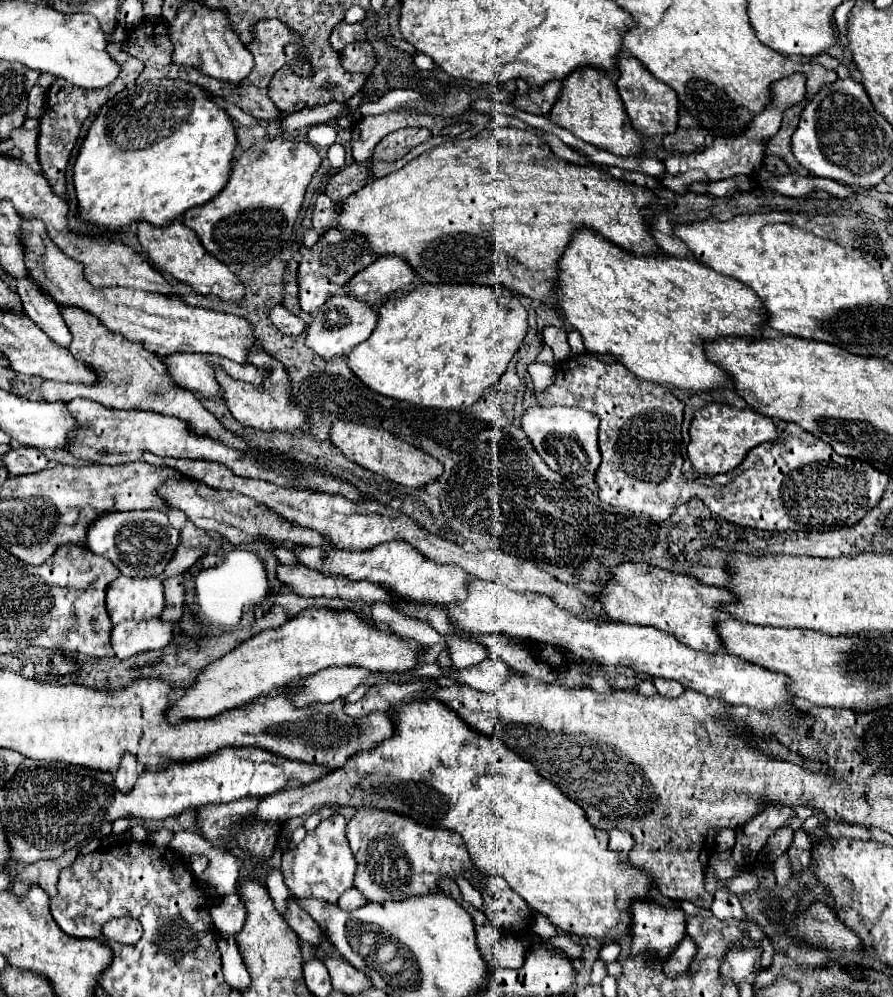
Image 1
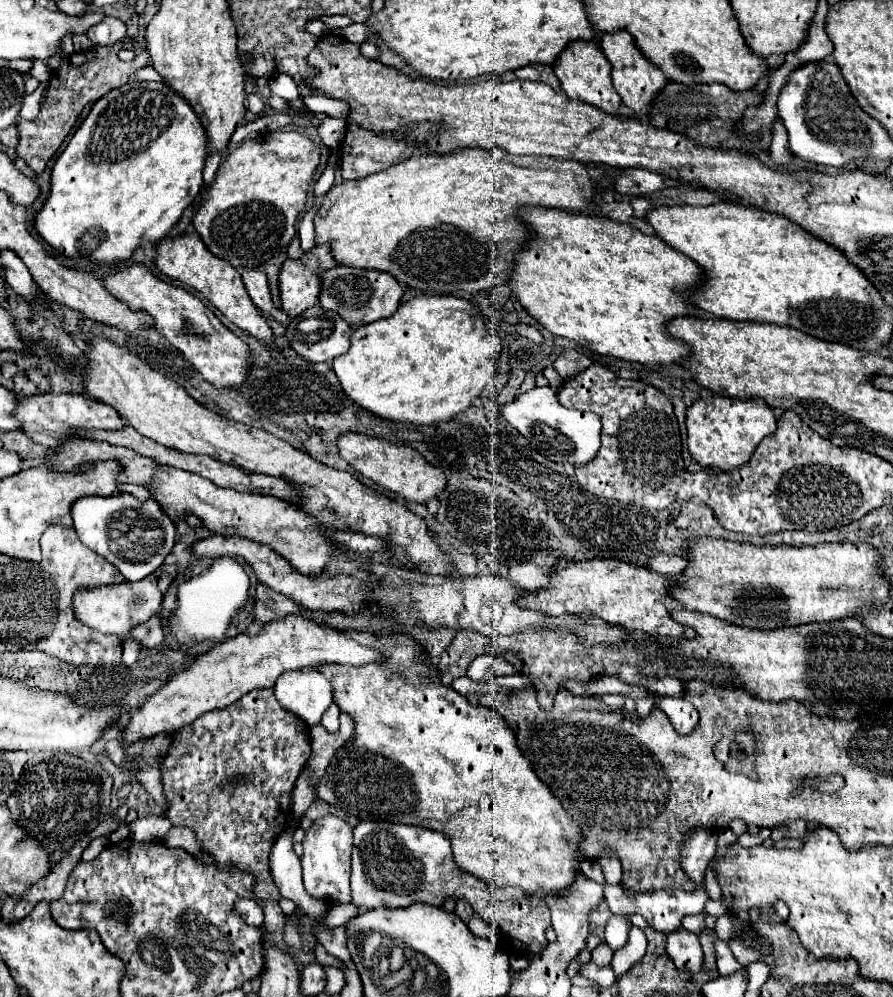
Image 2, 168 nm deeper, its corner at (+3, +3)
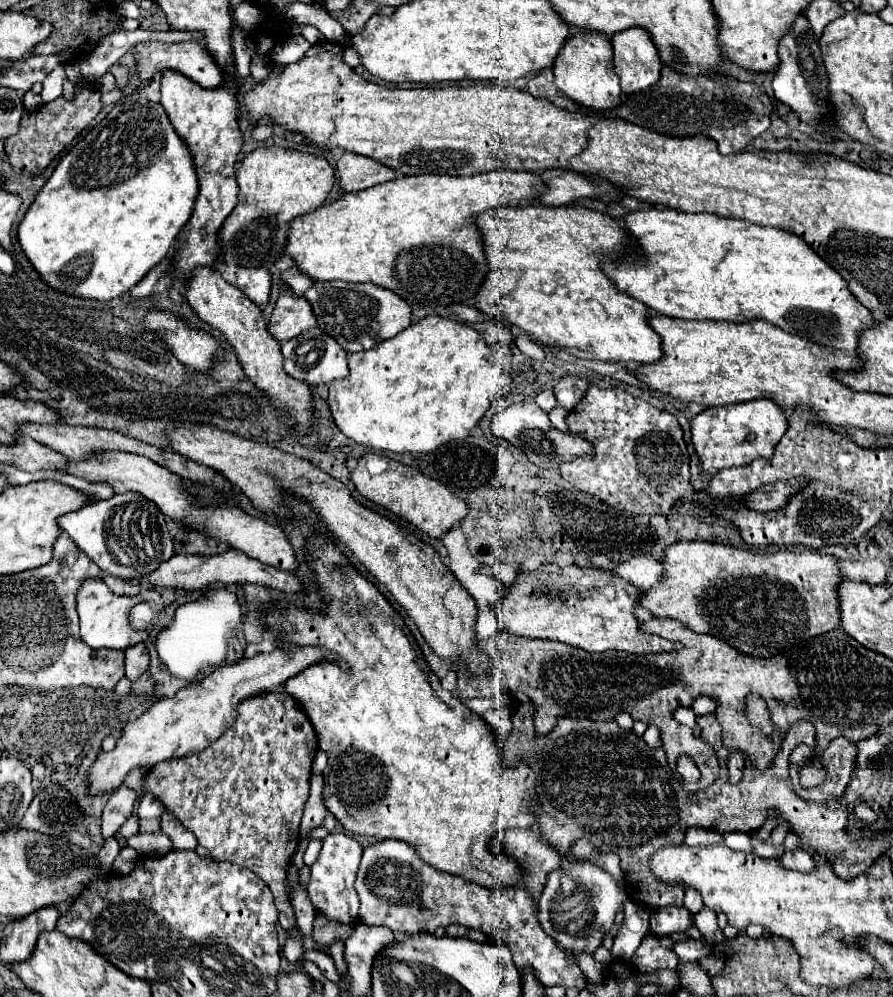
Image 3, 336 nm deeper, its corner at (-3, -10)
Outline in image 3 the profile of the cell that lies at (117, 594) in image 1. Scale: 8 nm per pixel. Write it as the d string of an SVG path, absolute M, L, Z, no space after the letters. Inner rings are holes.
M84 579L78 595L76 595L76 603L78 603L78 615L80 615L80 637L86 645L90 645L92 649L100 649L100 647L112 647L112 649L128 649L130 645L134 645L136 641L142 641L142 635L130 629L128 623L128 613L136 603L152 603L158 609L162 609L164 601L160 597L158 591L144 591L140 595L134 597L122 597L116 595L108 589L108 585L102 579Z

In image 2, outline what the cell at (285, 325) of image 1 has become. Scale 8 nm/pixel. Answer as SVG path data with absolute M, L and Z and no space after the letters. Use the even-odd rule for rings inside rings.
M242 270L242 280L244 280L244 286L252 298L252 302L260 308L260 310L266 310L270 312L278 322L286 322L288 316L276 308L272 304L272 298L270 298L270 290L268 290L268 282L266 282L266 274L262 270Z

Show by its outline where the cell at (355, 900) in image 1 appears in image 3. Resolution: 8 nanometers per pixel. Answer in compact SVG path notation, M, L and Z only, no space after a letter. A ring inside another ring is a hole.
M336 939L336 941L330 945L330 955L332 955L332 959L334 959L334 963L336 963L340 975L344 977L344 973L346 973L346 963L344 963L344 957L342 957L342 949L344 949L344 943L342 943L340 939Z

